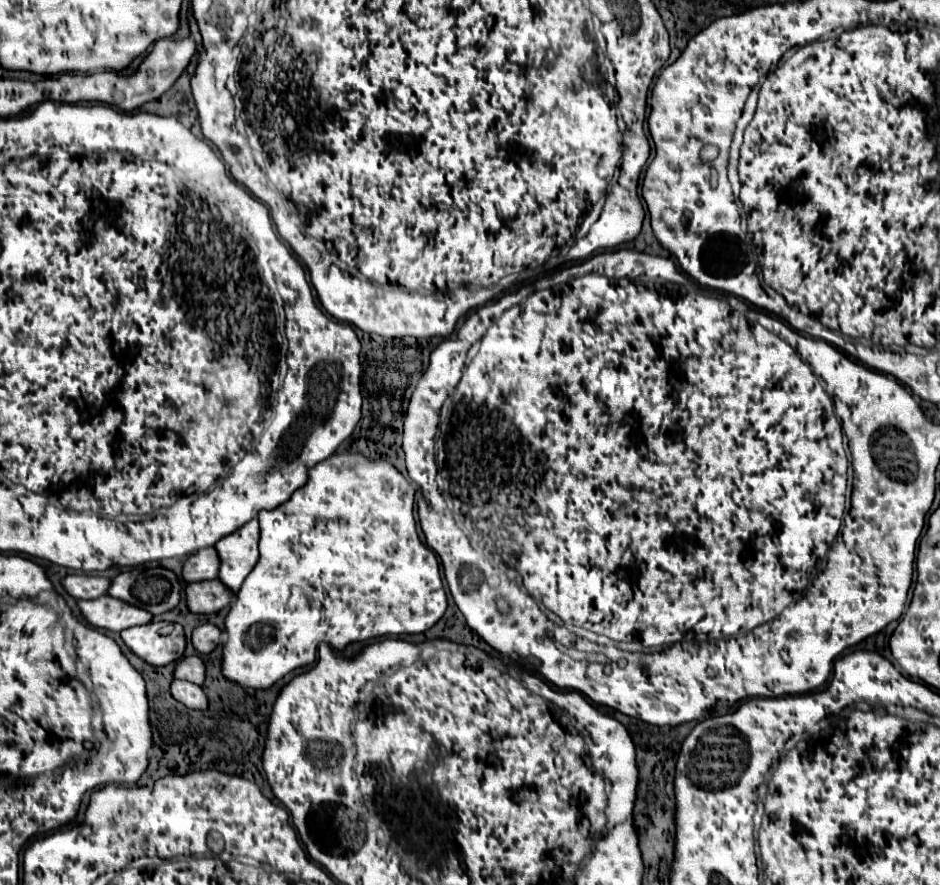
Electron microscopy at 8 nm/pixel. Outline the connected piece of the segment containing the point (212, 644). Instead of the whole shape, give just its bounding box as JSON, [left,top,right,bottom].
[192,623,220,655]

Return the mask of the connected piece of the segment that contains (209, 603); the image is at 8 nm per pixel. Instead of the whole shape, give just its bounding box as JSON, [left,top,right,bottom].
[186,579,232,613]

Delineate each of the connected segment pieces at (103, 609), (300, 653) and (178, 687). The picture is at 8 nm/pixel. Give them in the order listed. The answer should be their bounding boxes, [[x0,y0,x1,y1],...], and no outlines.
[[78,595,152,633],[222,453,448,689],[170,679,208,709]]

